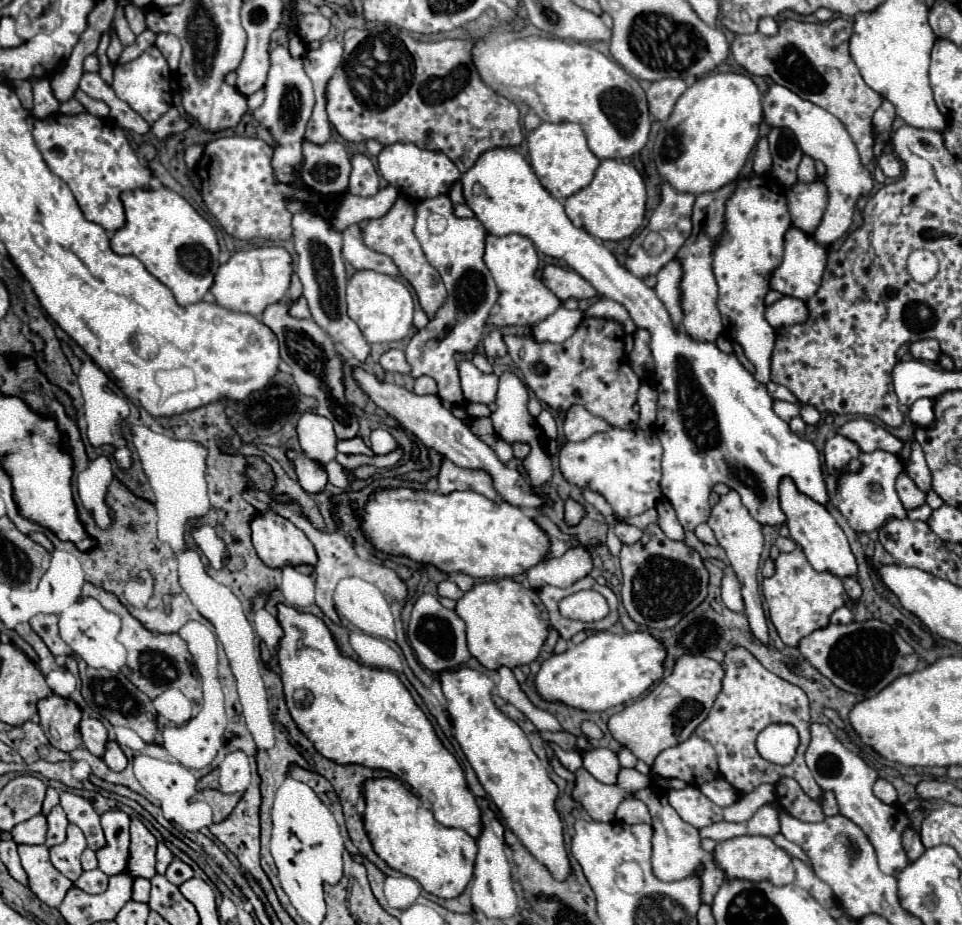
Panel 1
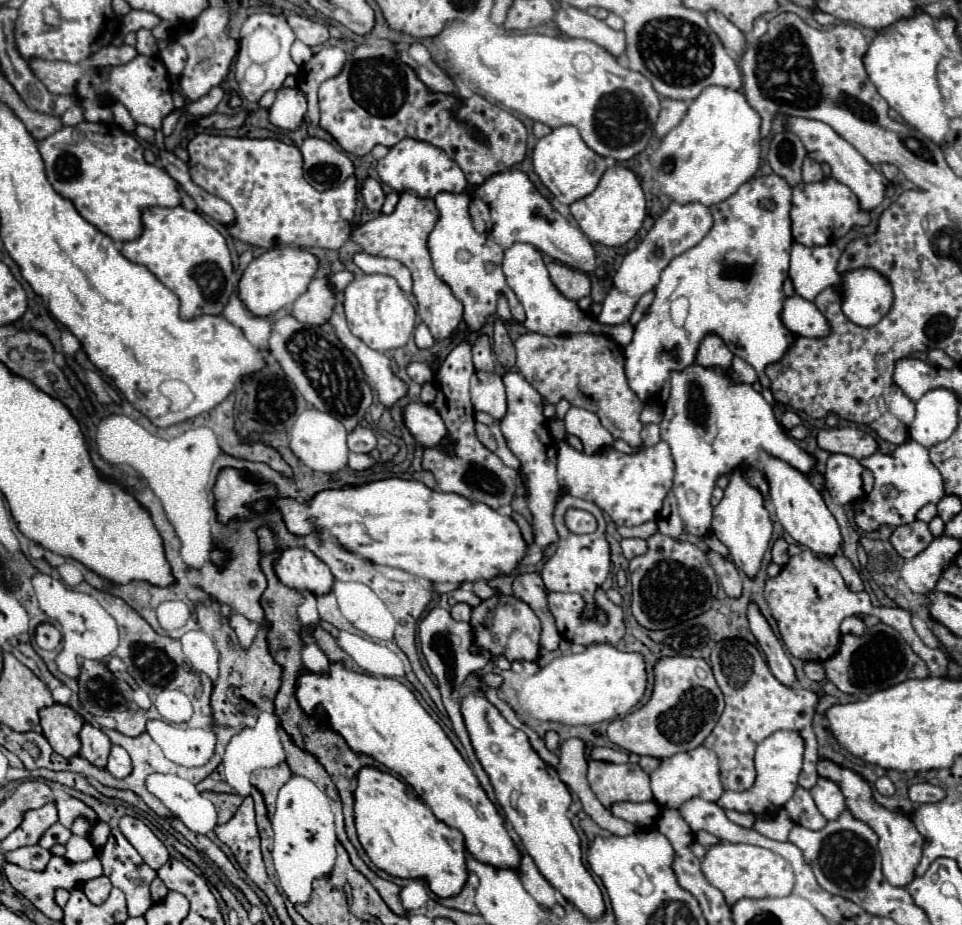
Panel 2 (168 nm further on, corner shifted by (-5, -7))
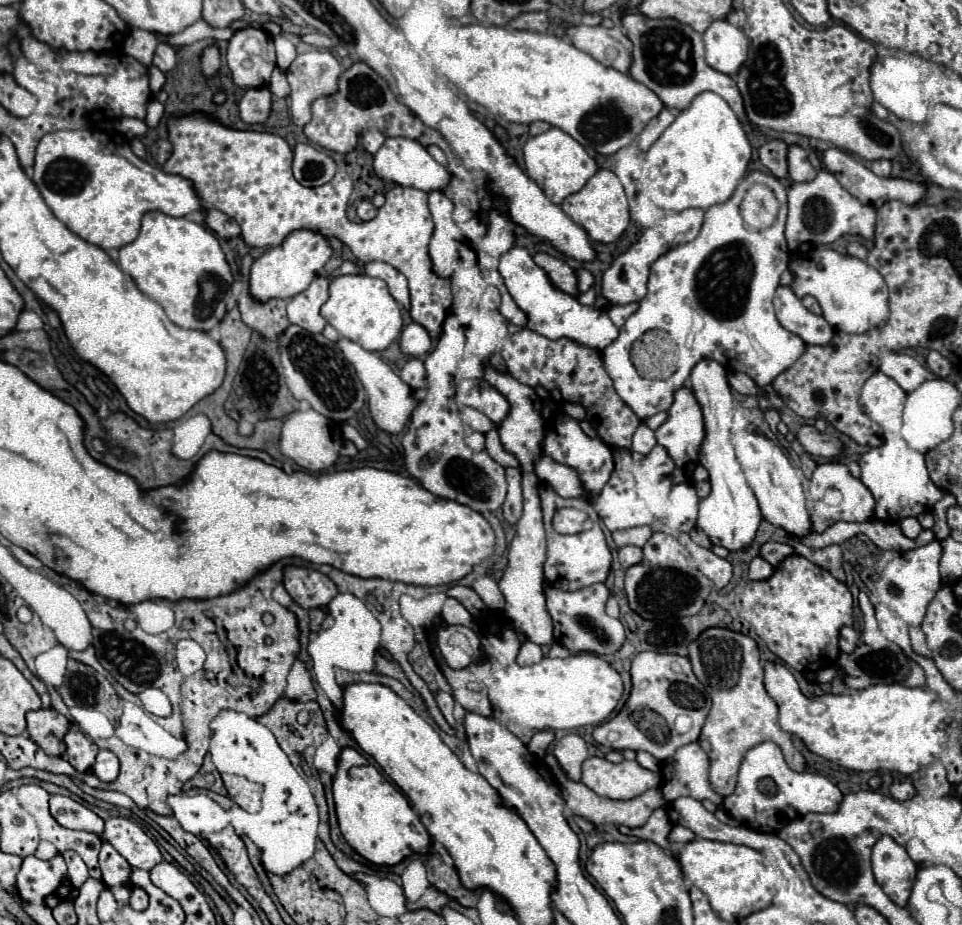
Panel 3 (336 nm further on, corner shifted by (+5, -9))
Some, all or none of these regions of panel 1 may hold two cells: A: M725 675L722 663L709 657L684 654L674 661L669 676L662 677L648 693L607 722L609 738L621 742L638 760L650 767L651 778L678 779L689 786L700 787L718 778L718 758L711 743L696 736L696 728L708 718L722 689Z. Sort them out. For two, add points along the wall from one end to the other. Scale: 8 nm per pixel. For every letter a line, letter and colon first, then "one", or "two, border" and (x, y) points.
A: two, border (693, 732), (685, 740), (661, 751), (654, 758), (650, 767)

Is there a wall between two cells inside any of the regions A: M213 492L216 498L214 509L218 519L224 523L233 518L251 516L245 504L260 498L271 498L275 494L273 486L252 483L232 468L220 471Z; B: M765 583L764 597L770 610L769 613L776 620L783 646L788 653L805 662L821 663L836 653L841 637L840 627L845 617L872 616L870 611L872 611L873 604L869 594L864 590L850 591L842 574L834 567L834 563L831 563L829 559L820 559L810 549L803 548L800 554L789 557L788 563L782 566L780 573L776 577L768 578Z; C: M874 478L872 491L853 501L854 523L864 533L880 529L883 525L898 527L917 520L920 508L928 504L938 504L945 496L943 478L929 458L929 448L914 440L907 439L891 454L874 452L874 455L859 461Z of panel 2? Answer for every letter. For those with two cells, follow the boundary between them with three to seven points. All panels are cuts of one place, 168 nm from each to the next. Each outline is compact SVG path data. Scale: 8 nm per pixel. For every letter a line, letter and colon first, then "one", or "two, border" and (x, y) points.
A: one
B: one
C: one

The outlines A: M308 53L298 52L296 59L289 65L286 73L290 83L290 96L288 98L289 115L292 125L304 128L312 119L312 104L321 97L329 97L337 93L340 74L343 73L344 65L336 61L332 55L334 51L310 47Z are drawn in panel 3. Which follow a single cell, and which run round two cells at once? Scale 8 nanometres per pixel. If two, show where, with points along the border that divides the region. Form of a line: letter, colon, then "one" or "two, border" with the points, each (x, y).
A: one

